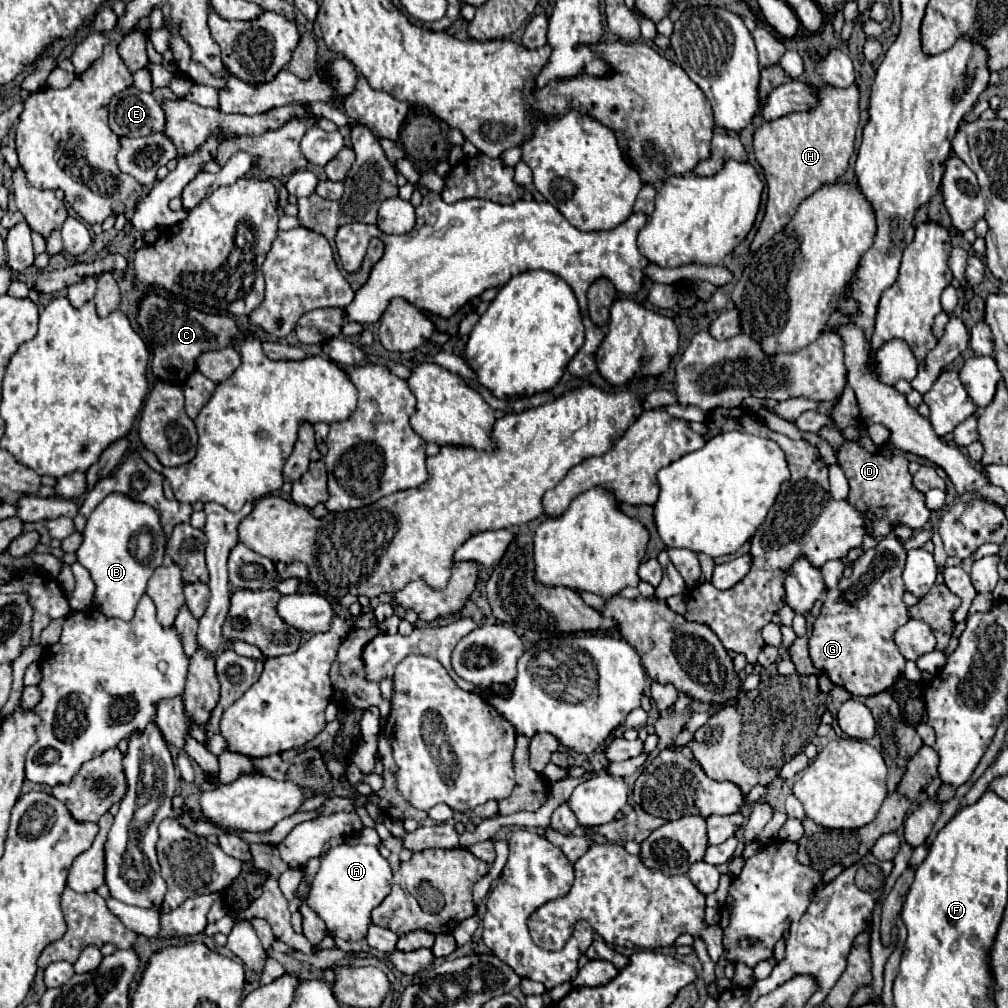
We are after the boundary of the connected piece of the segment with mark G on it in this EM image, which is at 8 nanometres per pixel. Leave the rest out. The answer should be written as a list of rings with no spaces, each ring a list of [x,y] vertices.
[[[896,535],[882,537],[876,547],[868,549],[858,561],[854,561],[852,577],[840,579],[836,589],[826,591],[826,599],[822,601],[820,615],[814,621],[814,629],[808,639],[808,651],[810,651],[812,663],[834,685],[844,687],[854,697],[870,697],[890,689],[894,681],[900,677],[900,673],[904,671],[906,659],[900,655],[894,643],[896,629],[910,621],[908,605],[902,601],[902,595],[906,593],[904,581],[902,581],[904,565],[906,565],[906,549],[902,547],[902,541]]]

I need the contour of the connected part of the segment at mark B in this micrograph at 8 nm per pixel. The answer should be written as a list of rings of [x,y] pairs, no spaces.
[[[112,493],[92,511],[82,535],[84,541],[76,555],[90,571],[96,585],[94,607],[106,617],[130,621],[140,597],[146,591],[148,579],[154,569],[162,565],[166,539],[158,513],[148,509],[148,505],[136,505],[136,501],[128,501],[128,497],[120,497],[120,493]]]

